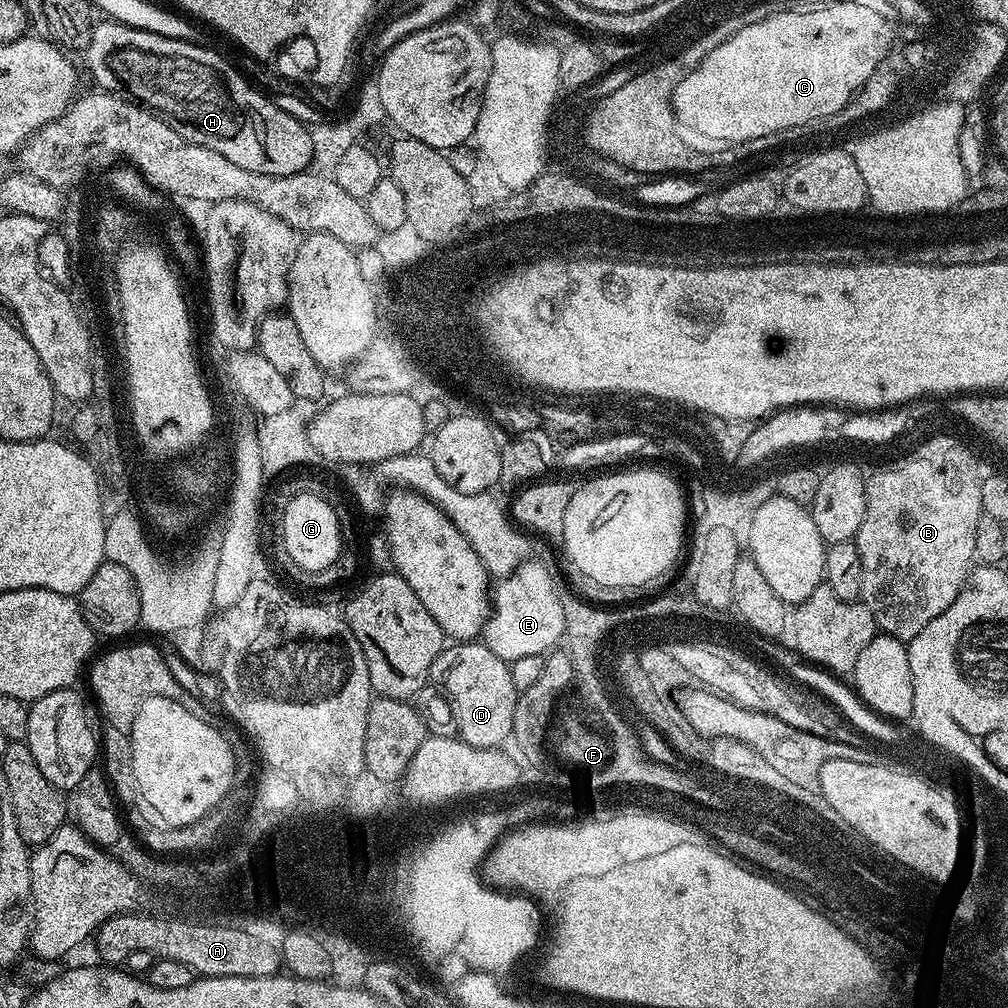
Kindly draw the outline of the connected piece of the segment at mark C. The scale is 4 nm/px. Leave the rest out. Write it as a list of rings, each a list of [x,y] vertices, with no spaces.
[[[840,4],[840,8],[828,8],[828,12],[811,12],[805,16],[801,10],[783,10],[762,22],[755,22],[746,26],[738,34],[734,34],[728,41],[722,43],[716,50],[707,54],[705,60],[693,69],[680,84],[672,102],[672,109],[676,113],[676,120],[681,129],[692,124],[692,128],[700,128],[697,137],[704,132],[708,136],[724,136],[724,140],[748,140],[748,136],[760,136],[760,132],[772,132],[772,128],[784,128],[784,124],[800,124],[800,120],[812,120],[812,116],[824,116],[824,112],[832,112],[832,108],[840,108],[844,100],[848,100],[848,92],[872,72],[872,64],[880,60],[880,52],[884,52],[884,44],[888,44],[888,28],[884,28],[884,20],[876,16],[876,12],[868,12],[868,8],[856,8],[856,4]]]

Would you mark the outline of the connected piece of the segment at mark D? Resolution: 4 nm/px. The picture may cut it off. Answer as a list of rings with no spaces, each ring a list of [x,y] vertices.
[[[452,642],[449,643],[438,654],[438,658],[434,658],[434,666],[430,666],[430,674],[428,675],[429,681],[435,687],[439,688],[445,696],[448,697],[450,706],[454,710],[454,718],[456,719],[456,731],[459,739],[463,740],[465,744],[470,746],[478,746],[479,748],[500,748],[503,745],[503,740],[506,741],[512,734],[512,723],[514,722],[514,708],[518,695],[518,689],[514,686],[514,678],[512,677],[512,670],[509,661],[498,658],[498,654],[494,654],[494,650],[490,650],[482,642]]]

